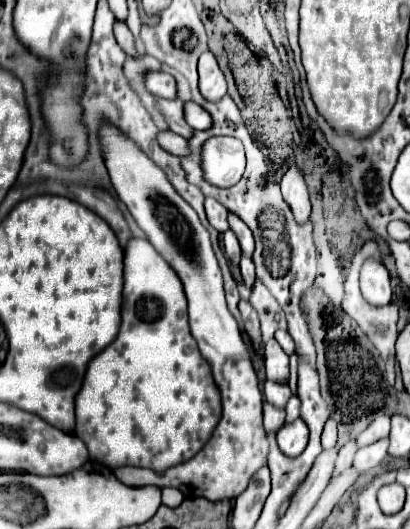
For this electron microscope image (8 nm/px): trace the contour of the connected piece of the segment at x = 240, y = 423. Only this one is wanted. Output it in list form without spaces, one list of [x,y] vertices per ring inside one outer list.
[[[105,121],[99,129],[99,141],[101,155],[117,197],[127,205],[129,213],[145,231],[155,251],[173,267],[183,283],[189,303],[191,335],[199,345],[201,357],[211,367],[211,375],[221,393],[223,407],[221,421],[217,423],[211,439],[193,459],[169,467],[165,473],[139,467],[117,467],[113,469],[113,475],[129,487],[175,487],[185,497],[205,497],[209,501],[237,499],[247,489],[257,469],[267,465],[269,441],[263,427],[263,395],[251,365],[251,349],[247,349],[241,329],[227,309],[223,277],[211,249],[209,231],[201,225],[191,205],[179,197],[173,185],[169,185],[169,179],[165,173],[161,173],[161,167],[155,165],[119,127]]]

